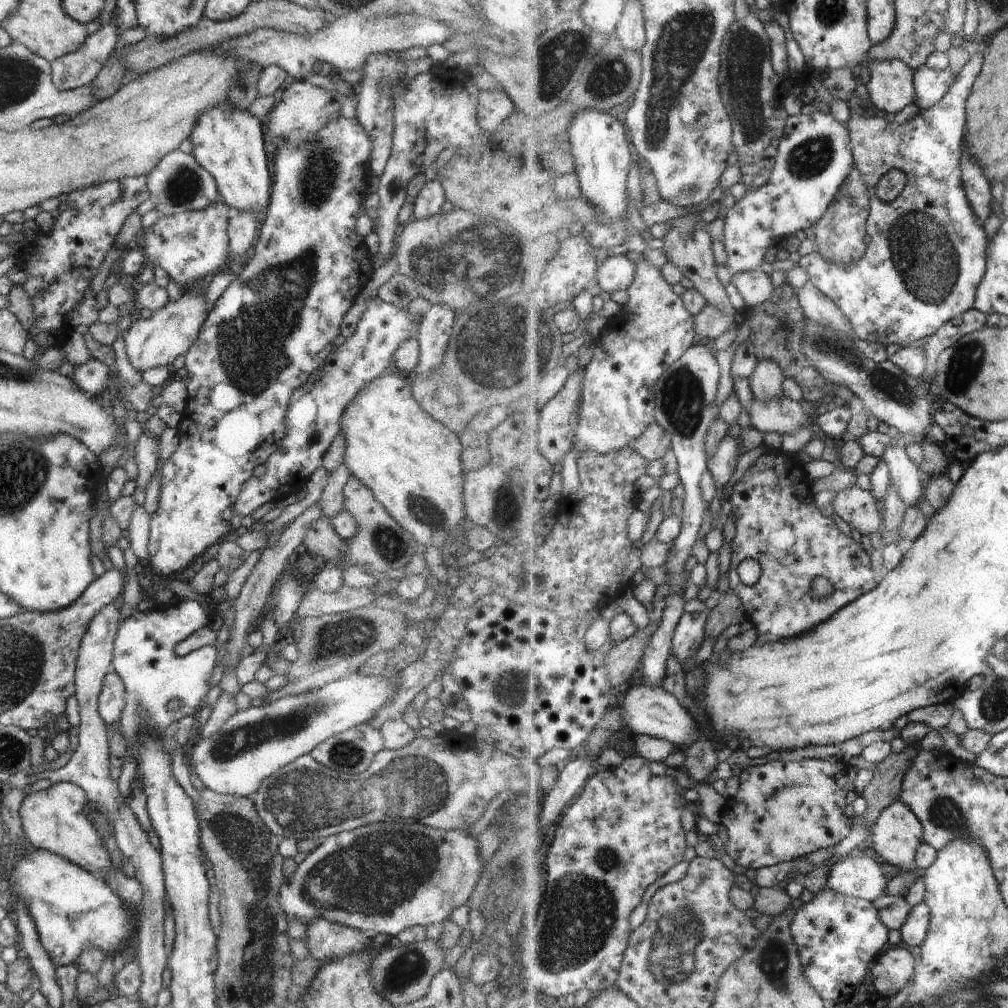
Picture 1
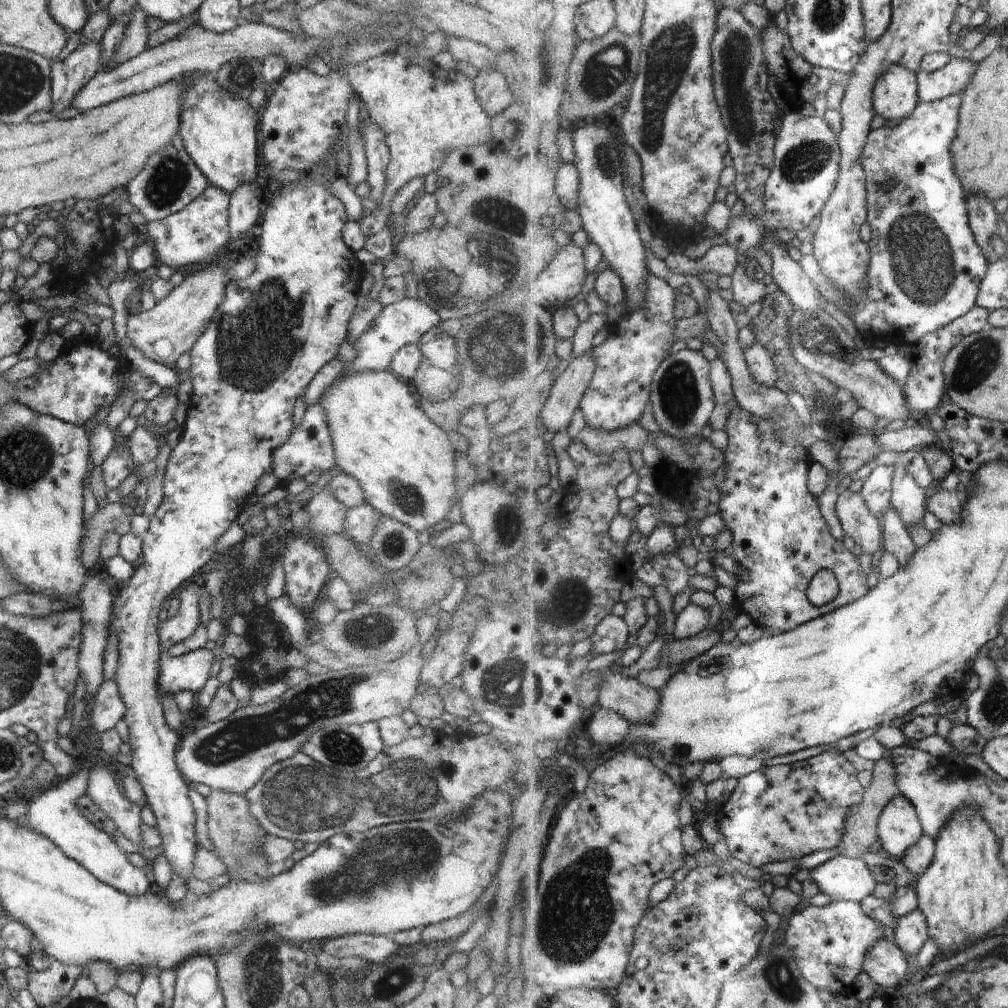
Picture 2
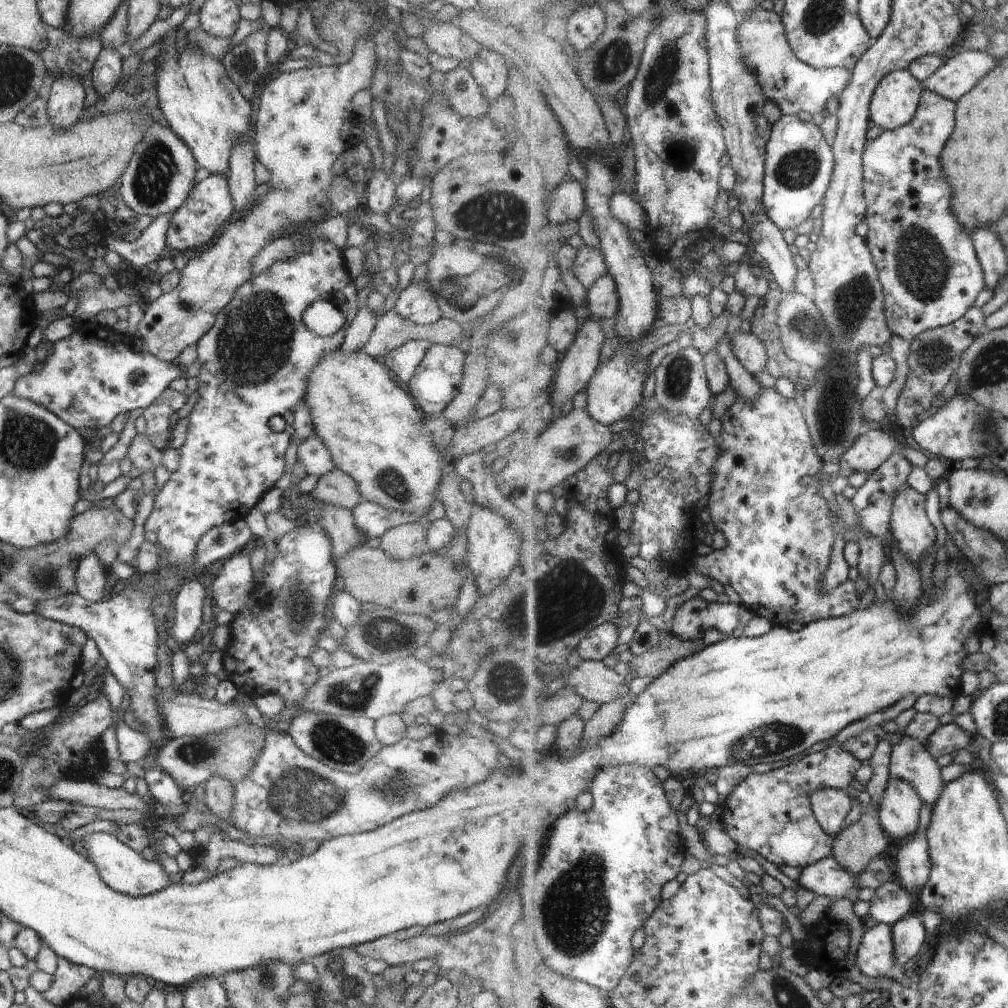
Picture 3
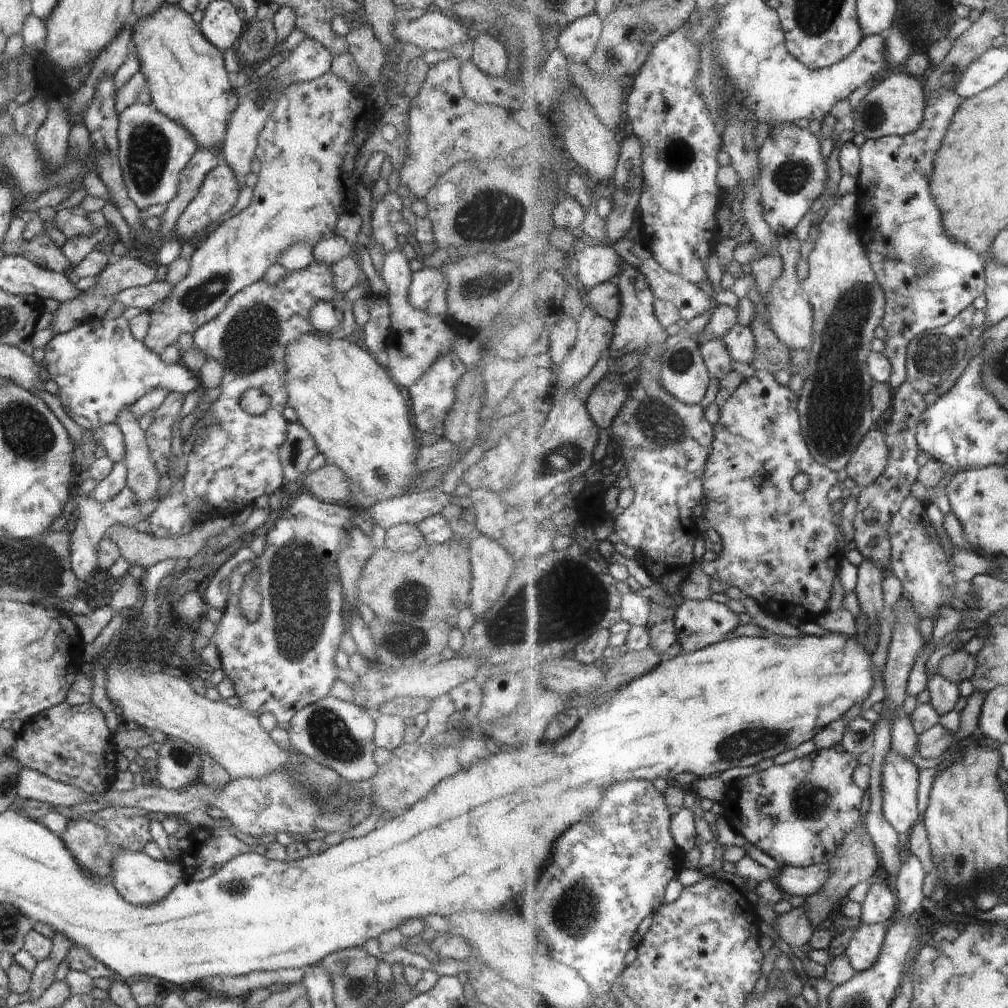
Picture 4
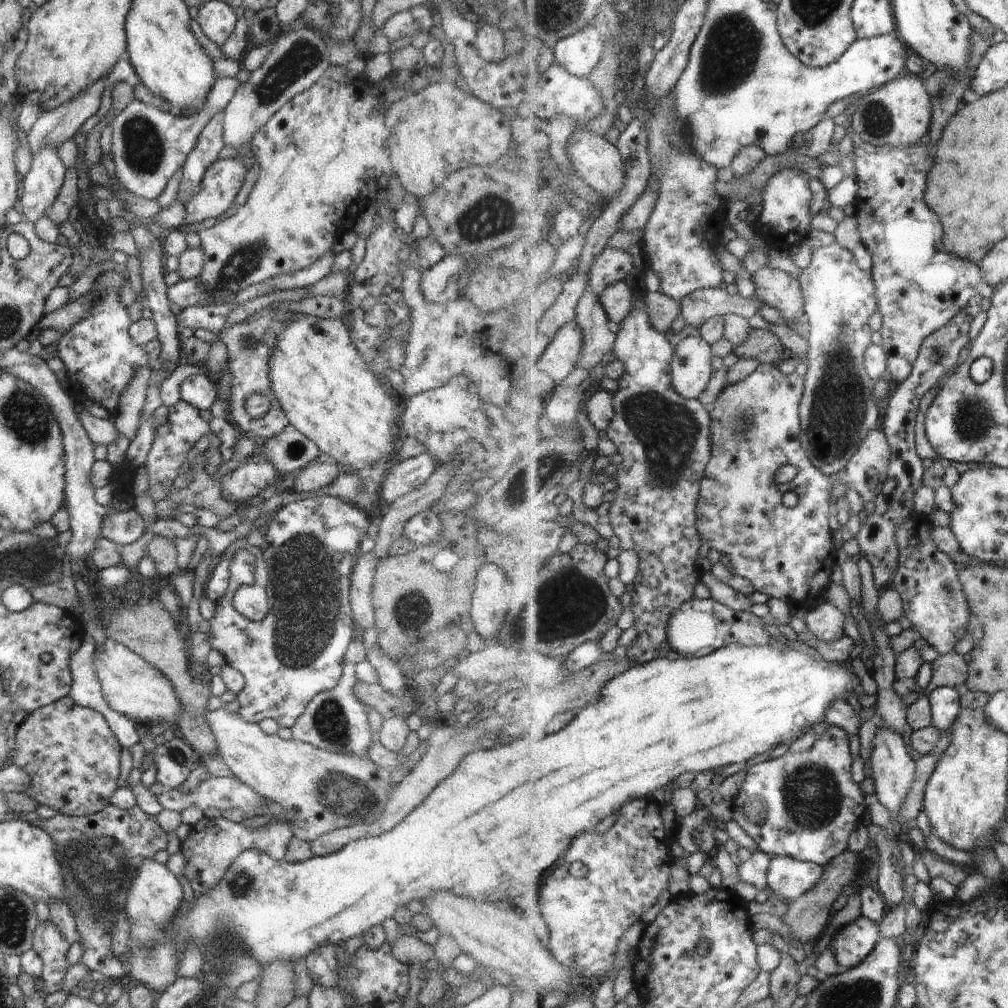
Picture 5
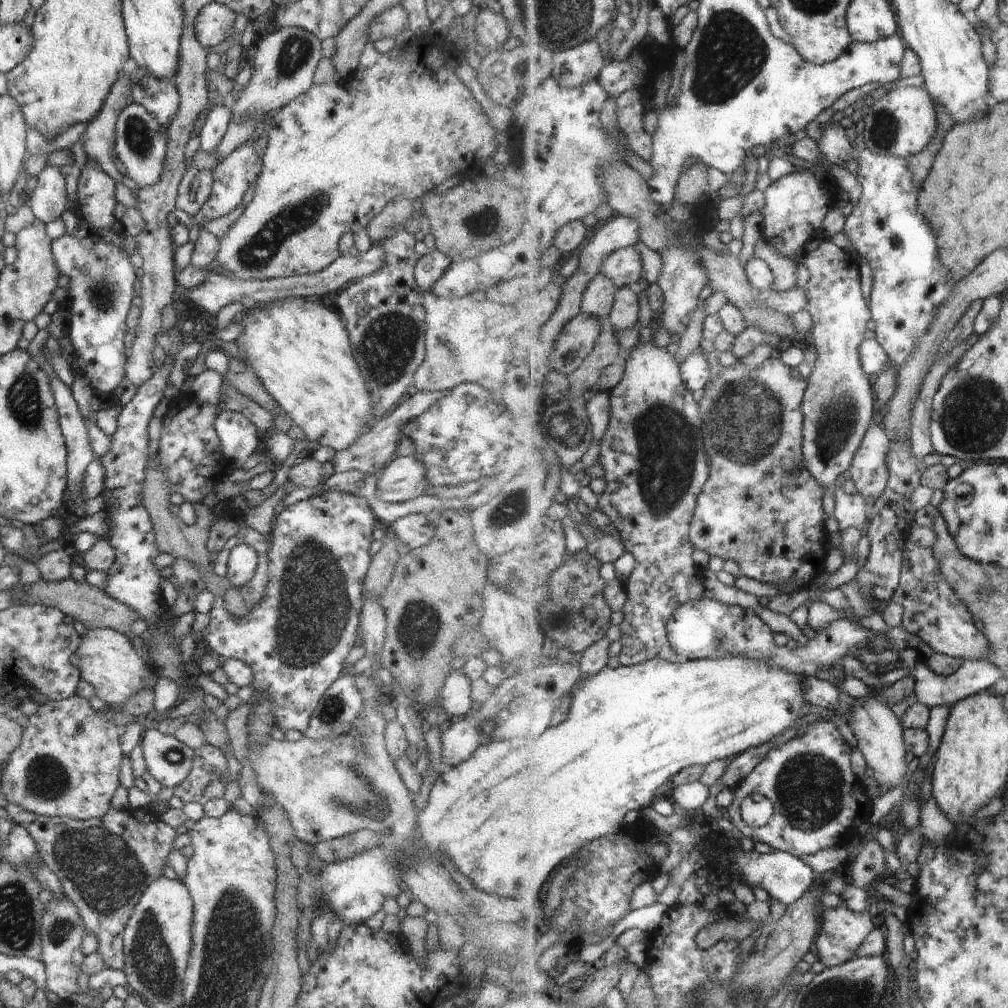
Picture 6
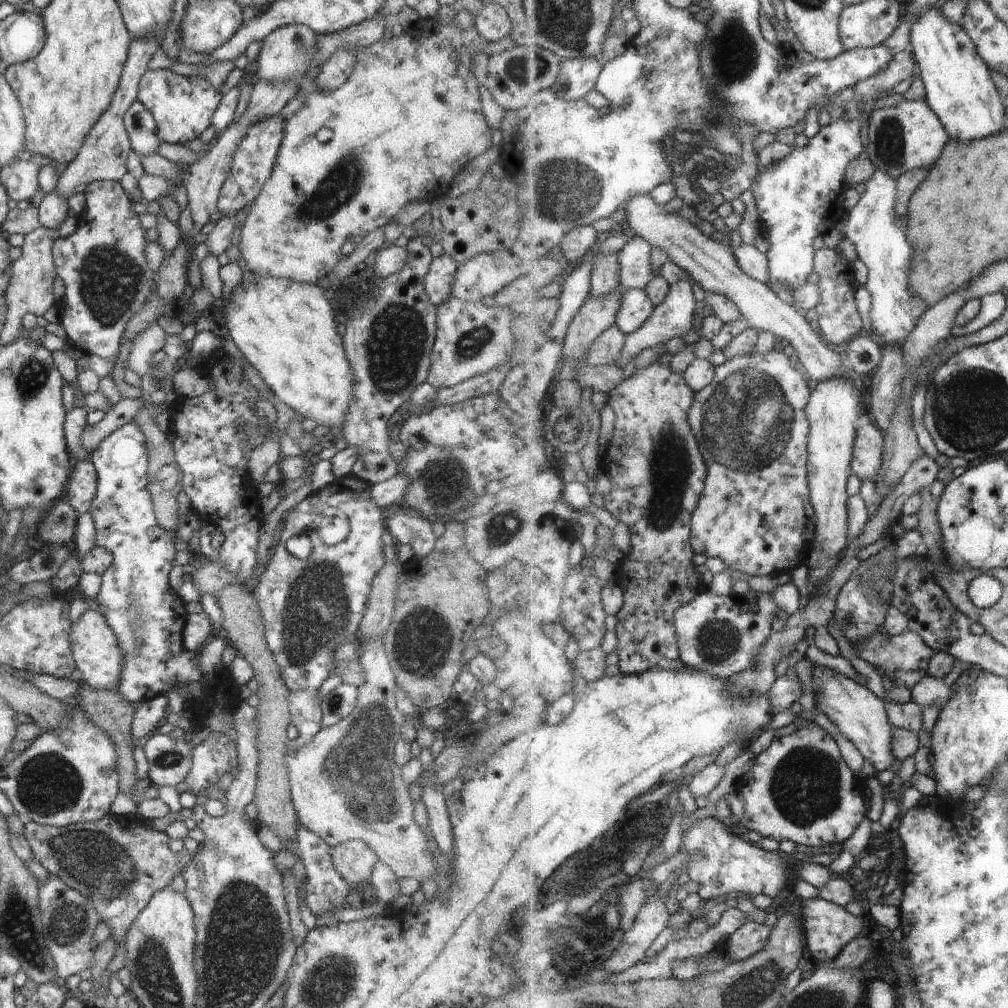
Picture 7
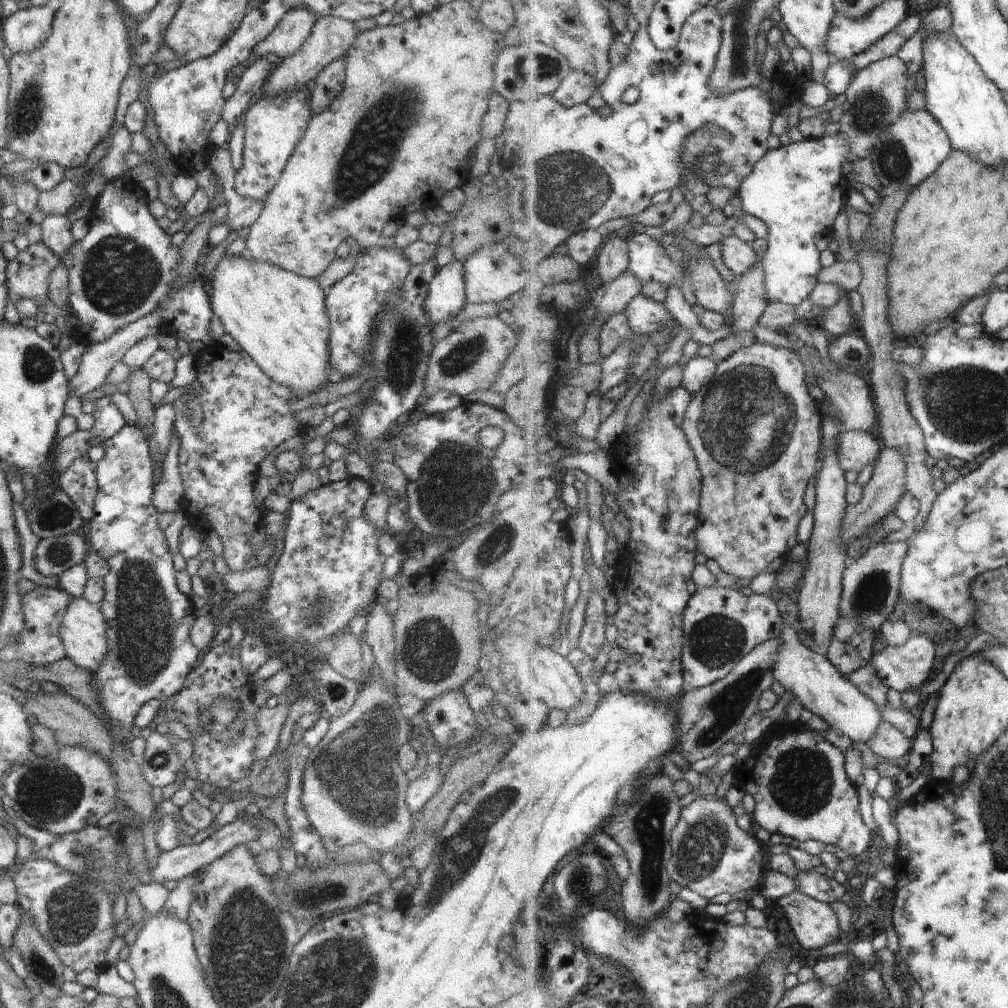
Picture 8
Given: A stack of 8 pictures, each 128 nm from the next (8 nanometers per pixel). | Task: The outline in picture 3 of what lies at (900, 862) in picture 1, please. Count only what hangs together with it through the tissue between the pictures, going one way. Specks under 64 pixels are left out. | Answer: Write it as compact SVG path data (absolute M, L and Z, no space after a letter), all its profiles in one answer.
M890 779L880 808L881 821L890 838L904 840L916 834L924 807L919 790L908 779Z

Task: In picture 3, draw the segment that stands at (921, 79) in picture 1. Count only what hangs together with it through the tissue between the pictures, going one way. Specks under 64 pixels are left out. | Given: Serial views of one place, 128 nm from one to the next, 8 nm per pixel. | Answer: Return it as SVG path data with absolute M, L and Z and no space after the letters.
M970 50L951 55L936 74L924 81L924 86L960 102L999 66L999 60L987 51Z

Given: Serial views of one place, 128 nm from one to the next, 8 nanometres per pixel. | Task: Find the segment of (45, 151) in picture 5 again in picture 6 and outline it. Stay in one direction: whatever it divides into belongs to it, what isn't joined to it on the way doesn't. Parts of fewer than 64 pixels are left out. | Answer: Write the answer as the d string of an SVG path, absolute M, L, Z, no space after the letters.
M46 164L37 176L38 185L31 192L30 208L45 225L61 217L68 209L66 183L60 168Z

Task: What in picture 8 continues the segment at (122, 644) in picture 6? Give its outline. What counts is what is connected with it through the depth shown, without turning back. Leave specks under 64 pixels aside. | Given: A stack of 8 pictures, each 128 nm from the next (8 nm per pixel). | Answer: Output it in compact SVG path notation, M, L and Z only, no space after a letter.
M83 596L70 597L59 630L66 658L77 667L95 673L108 650L107 630L106 619L97 605L88 602Z

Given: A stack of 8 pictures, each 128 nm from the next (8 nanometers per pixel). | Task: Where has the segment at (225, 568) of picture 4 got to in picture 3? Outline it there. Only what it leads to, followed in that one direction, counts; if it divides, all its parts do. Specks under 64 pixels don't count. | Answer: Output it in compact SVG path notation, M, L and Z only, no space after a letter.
M247 553L232 555L210 586L209 599L218 610L235 615L245 607L253 589L253 573Z

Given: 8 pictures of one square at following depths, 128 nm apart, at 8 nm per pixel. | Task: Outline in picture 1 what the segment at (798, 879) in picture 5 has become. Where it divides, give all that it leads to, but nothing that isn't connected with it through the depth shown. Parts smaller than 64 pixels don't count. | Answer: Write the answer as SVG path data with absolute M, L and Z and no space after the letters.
M846 857L830 869L827 886L839 893L875 903L886 894L890 880L884 874L882 863L879 857Z

